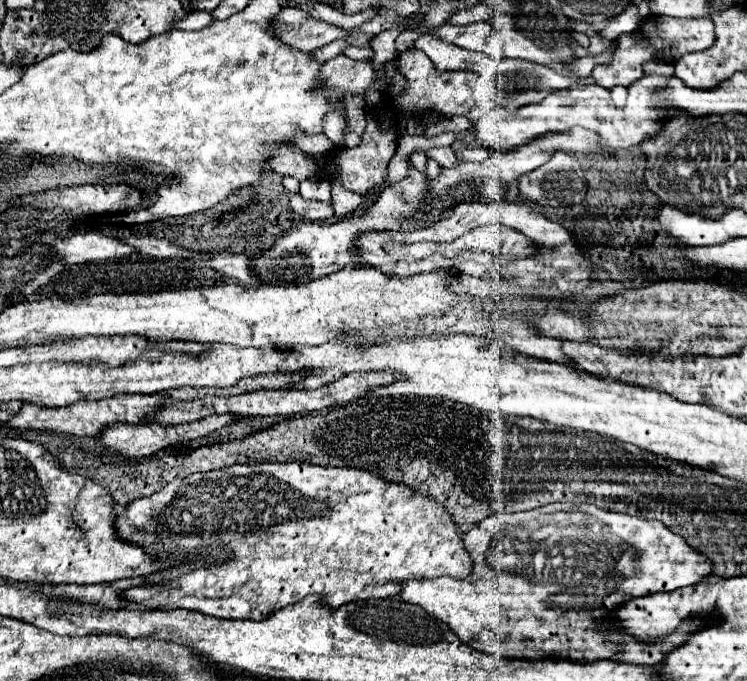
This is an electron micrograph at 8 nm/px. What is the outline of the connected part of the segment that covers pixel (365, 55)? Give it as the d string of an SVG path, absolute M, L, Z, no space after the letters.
M345 47L343 55L351 57L351 59L363 59L369 61L373 57L373 49L371 47Z

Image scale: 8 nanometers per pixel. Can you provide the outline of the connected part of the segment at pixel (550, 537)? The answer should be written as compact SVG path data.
M551 503L525 513L485 517L463 533L463 547L467 547L473 559L473 573L465 579L439 577L405 581L399 597L407 603L421 605L431 617L445 621L461 641L467 641L467 645L477 651L511 653L511 657L551 653L555 659L569 661L609 659L635 665L659 665L669 651L687 641L691 631L701 629L709 621L707 617L689 617L675 633L647 641L619 635L607 627L607 615L627 599L695 585L711 573L711 561L659 521L601 511L591 503L557 503L557 507Z

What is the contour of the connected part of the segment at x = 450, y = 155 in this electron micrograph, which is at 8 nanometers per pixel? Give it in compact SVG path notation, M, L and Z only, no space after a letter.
M439 147L439 149L429 149L427 157L435 159L441 167L449 167L449 165L459 165L459 159L455 155L455 151L451 147Z

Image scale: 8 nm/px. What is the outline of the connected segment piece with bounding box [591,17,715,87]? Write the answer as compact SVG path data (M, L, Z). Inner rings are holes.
M651 17L647 19L635 33L621 35L617 39L617 51L613 55L613 61L609 65L597 65L591 73L597 85L613 87L613 85L631 85L641 75L645 75L643 65L647 61L667 61L673 63L679 57L685 57L689 53L697 53L703 49L709 49L715 41L713 23L711 19L675 19L675 17Z

